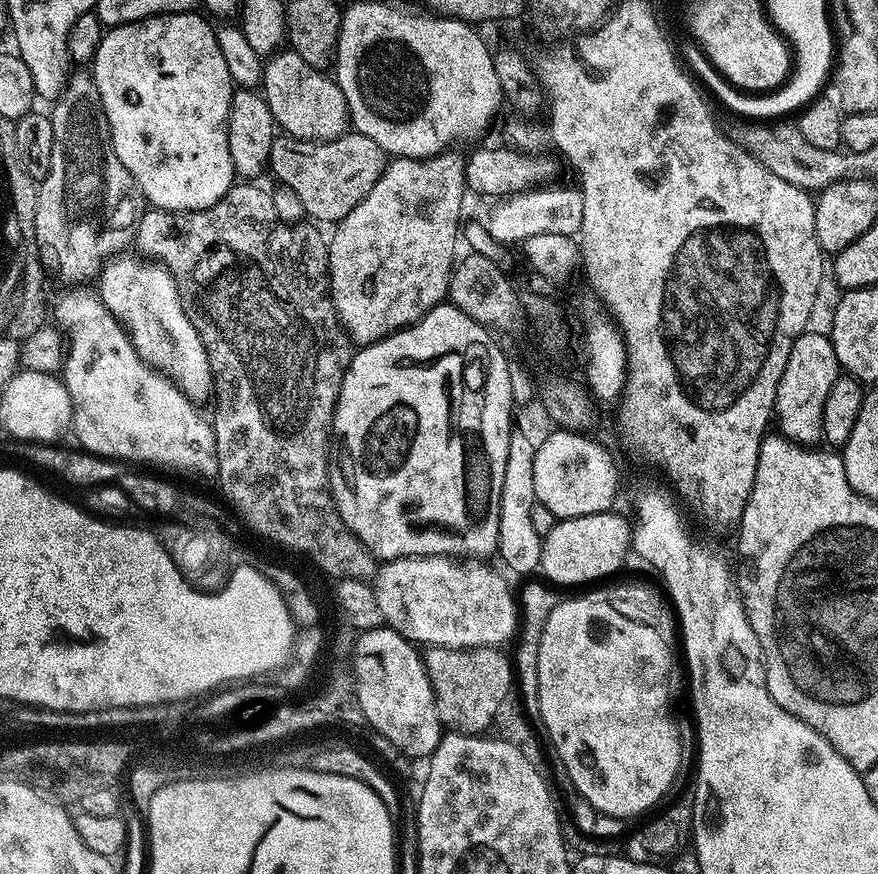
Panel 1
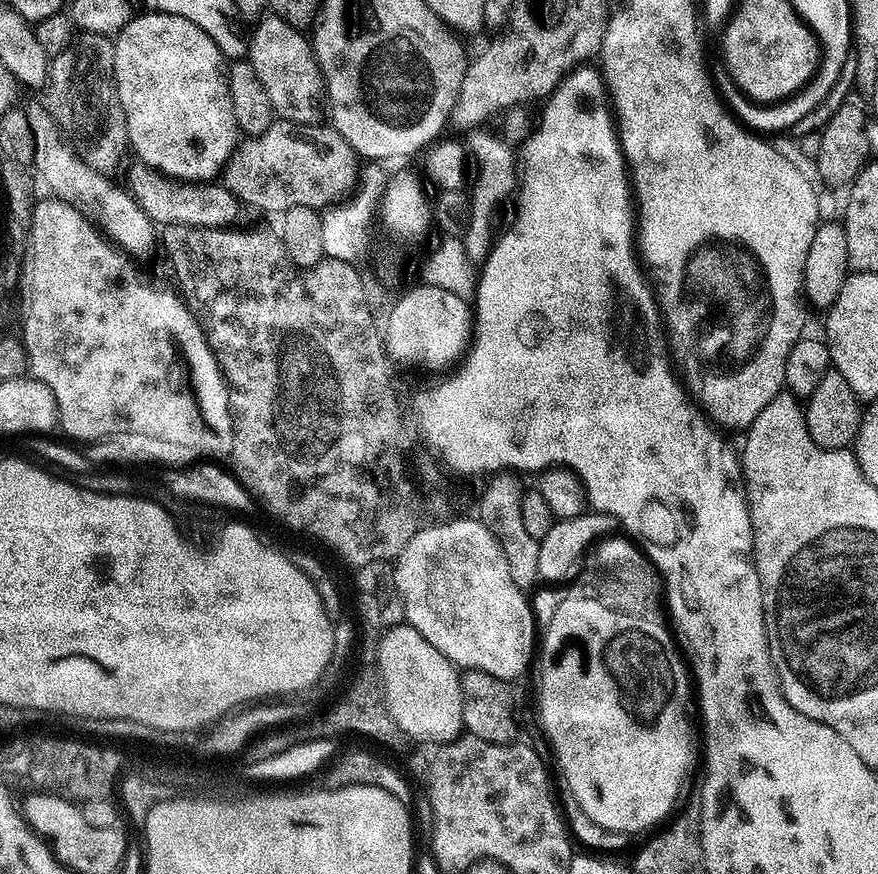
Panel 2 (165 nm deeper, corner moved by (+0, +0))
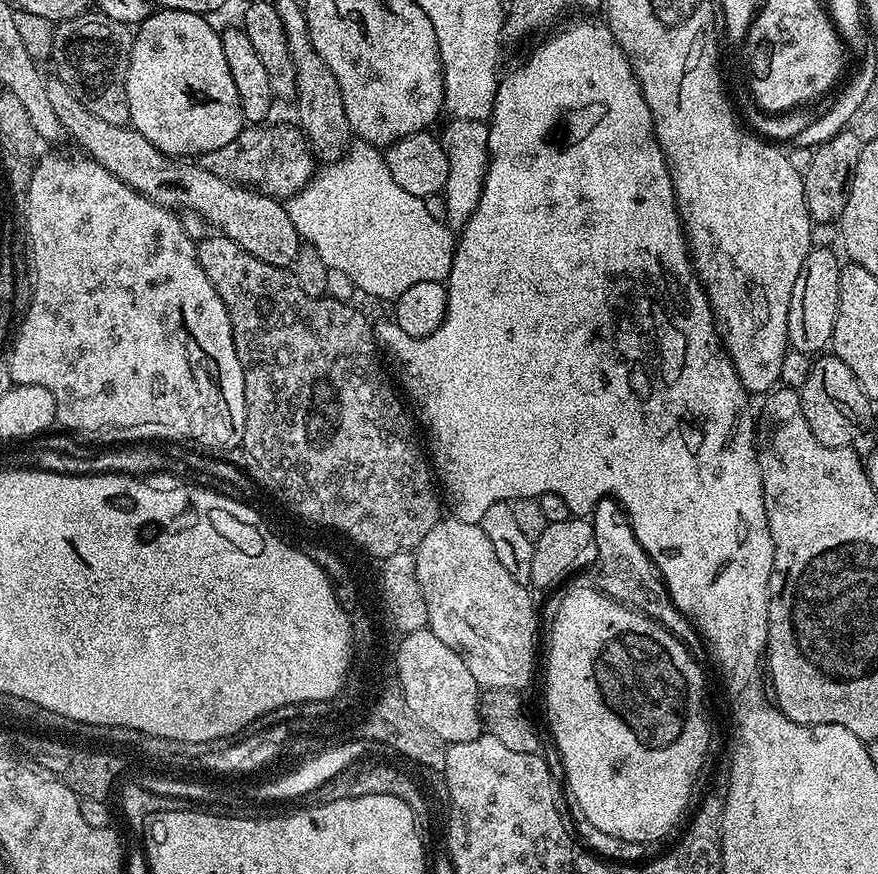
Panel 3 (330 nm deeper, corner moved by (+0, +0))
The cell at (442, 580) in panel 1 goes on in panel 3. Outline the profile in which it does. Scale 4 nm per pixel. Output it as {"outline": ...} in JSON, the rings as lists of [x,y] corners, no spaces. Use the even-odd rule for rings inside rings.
{"outline":[[[442,518],[422,538],[414,555],[431,632],[462,657],[481,689],[524,690],[536,664],[538,608],[532,605],[533,593],[498,562],[480,525]]]}

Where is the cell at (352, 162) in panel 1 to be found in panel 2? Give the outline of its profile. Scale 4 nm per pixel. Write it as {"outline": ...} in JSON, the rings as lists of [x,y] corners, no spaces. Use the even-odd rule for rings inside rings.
{"outline":[[[278,118],[261,135],[247,137],[237,145],[225,165],[222,182],[243,205],[246,203],[268,212],[267,214],[275,214],[290,206],[310,206],[324,210],[329,206],[339,205],[345,198],[353,195],[361,175],[362,164],[356,151],[335,128],[323,123],[294,124]]]}

